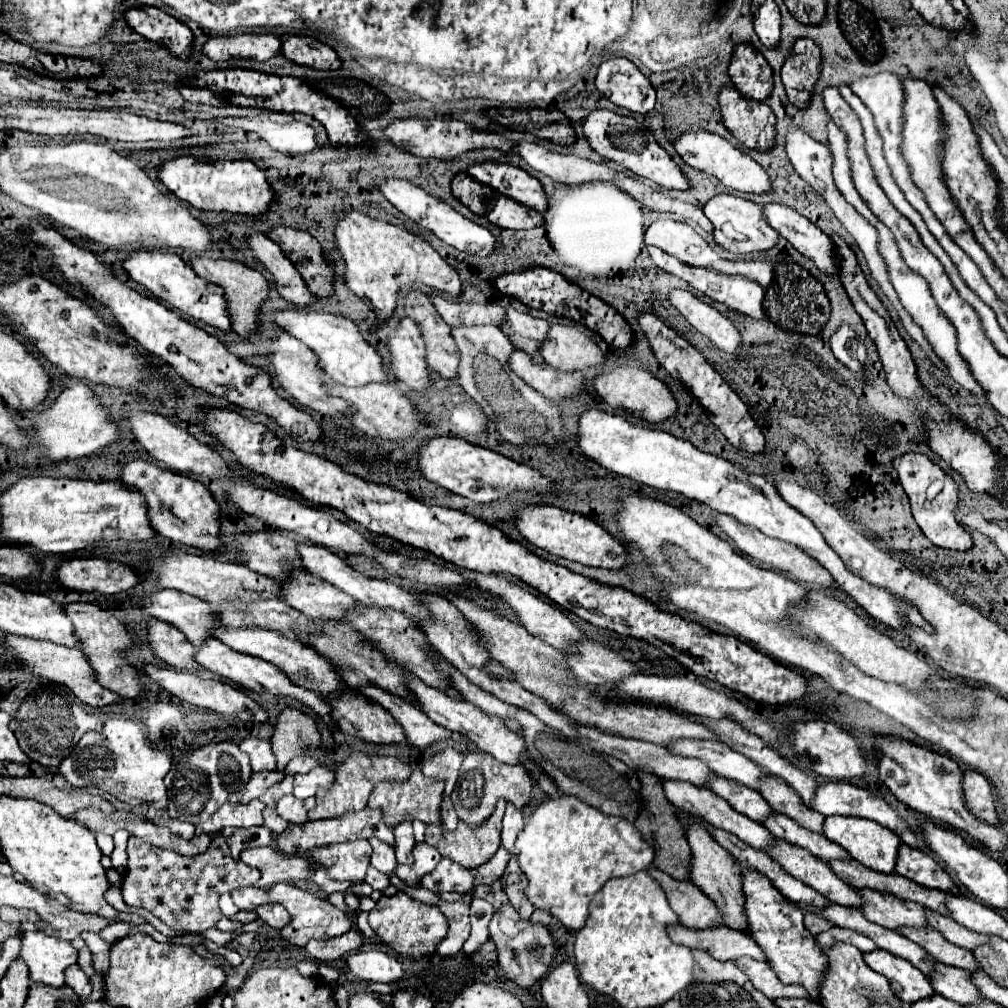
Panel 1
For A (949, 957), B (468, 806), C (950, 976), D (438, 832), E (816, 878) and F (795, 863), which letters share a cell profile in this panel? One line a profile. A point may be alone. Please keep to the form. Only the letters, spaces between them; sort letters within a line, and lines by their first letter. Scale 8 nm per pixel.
A
B
C
D
E F

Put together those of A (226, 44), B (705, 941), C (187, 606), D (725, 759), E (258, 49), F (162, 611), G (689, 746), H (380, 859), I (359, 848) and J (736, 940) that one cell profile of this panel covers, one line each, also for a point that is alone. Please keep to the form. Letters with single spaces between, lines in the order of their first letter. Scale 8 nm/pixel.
A E
B J
C F
D G
H
I

